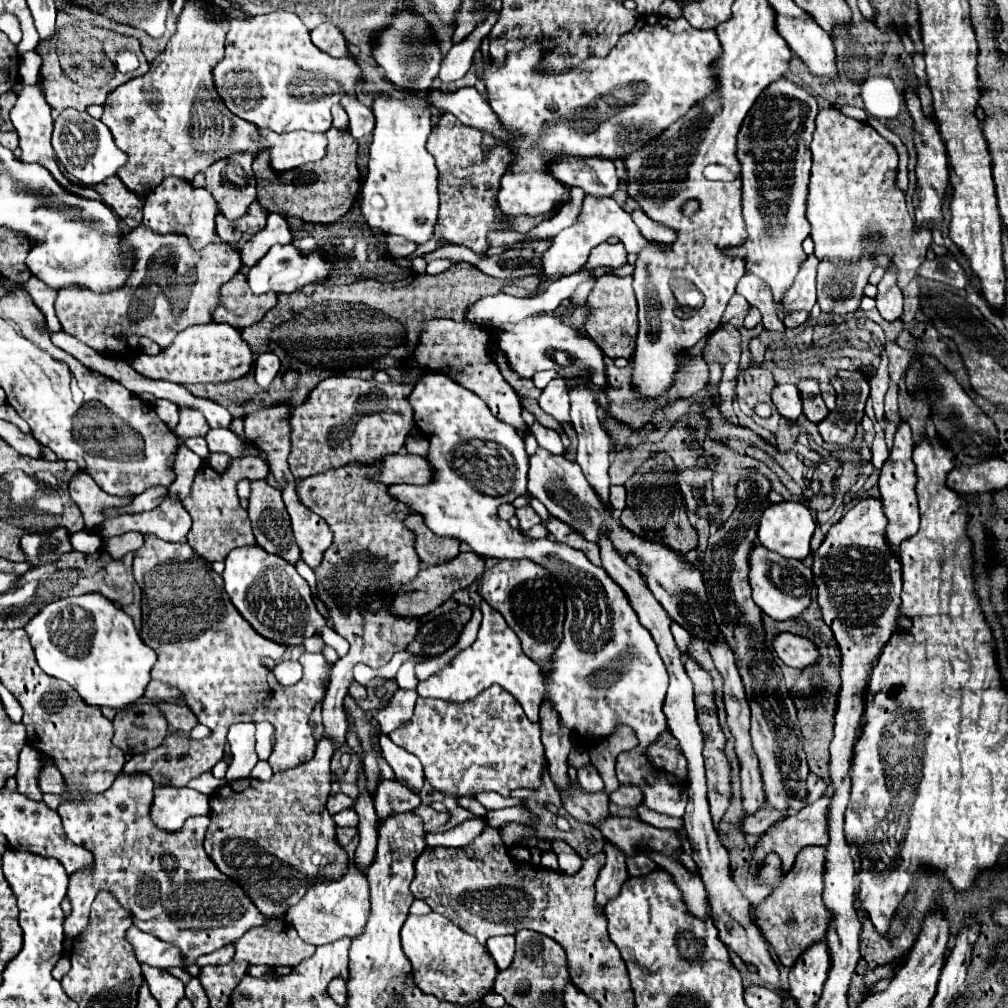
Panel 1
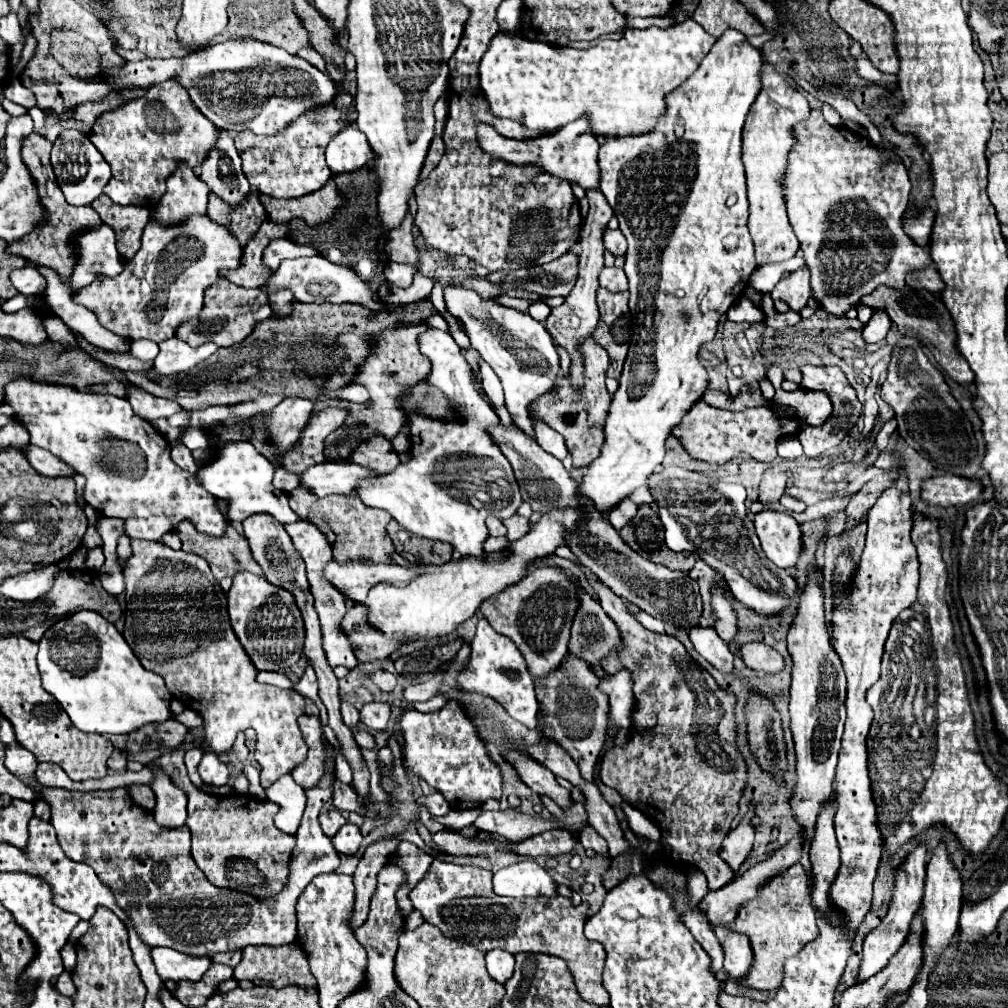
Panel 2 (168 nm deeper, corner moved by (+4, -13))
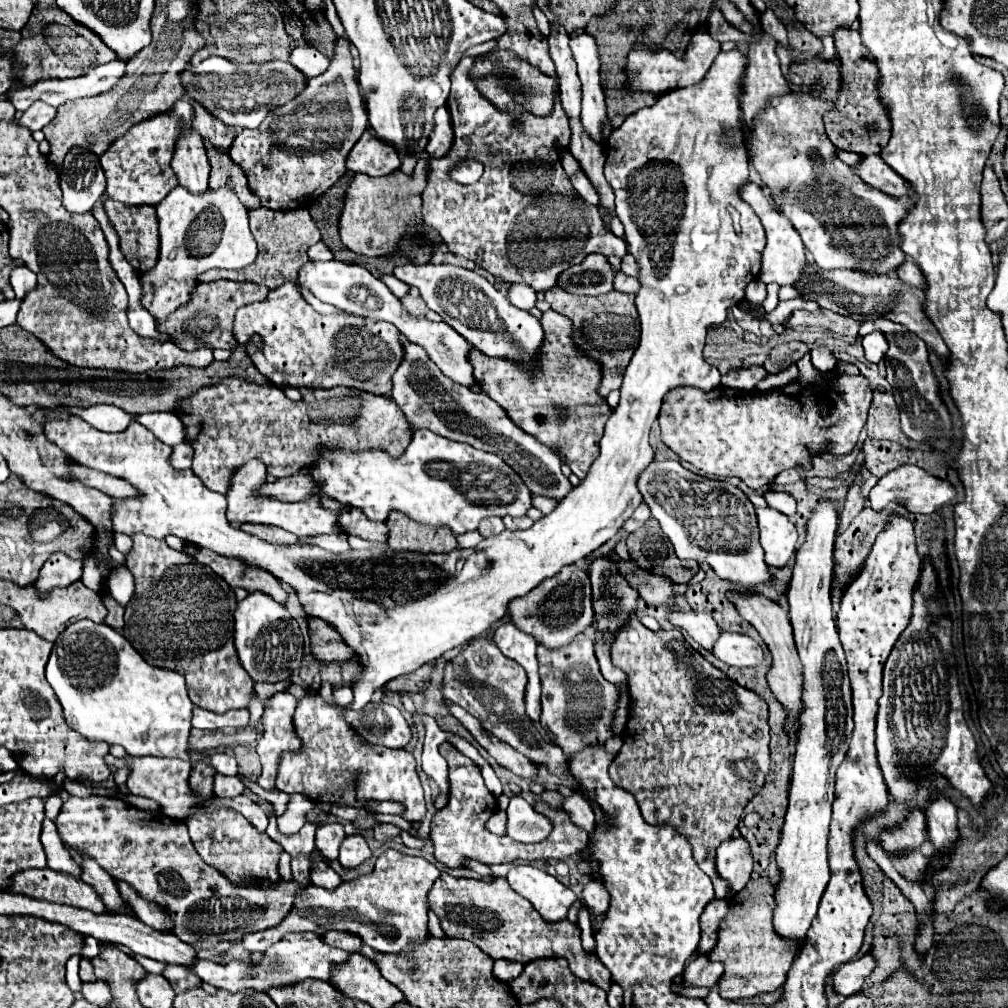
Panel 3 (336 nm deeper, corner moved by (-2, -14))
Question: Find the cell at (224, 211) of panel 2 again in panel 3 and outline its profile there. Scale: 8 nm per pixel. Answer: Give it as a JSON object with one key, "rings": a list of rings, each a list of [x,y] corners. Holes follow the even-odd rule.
{"rings":[[[206,140],[206,150],[210,154],[210,188],[230,188],[238,194],[240,202],[252,210],[252,208],[260,208],[260,200],[258,196],[254,196],[254,192],[248,188],[248,180],[246,174],[242,172],[242,168],[238,168],[238,164],[234,164],[230,160],[228,152],[218,152],[218,148],[214,148],[214,144],[210,144],[210,140]]]}

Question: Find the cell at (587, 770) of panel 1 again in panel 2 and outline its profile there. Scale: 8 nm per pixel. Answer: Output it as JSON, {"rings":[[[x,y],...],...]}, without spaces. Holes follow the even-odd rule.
{"rings":[[[566,657],[566,663],[558,671],[536,681],[536,695],[544,713],[542,721],[546,737],[566,749],[566,753],[578,763],[582,779],[594,781],[594,765],[606,741],[608,719],[608,697],[598,691],[596,675],[584,661]]]}

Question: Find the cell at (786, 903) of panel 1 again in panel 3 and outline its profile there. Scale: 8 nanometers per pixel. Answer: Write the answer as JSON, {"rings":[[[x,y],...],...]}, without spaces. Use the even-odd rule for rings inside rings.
{"rings":[[[756,876],[744,886],[742,892],[738,892],[738,896],[734,894],[728,904],[728,916],[718,926],[718,944],[710,952],[710,960],[724,964],[724,972],[718,980],[722,998],[732,1002],[748,1000],[764,992],[774,992],[786,982],[786,974],[794,962],[796,948],[792,948],[790,942],[774,932],[774,890],[776,884],[764,876]]]}

